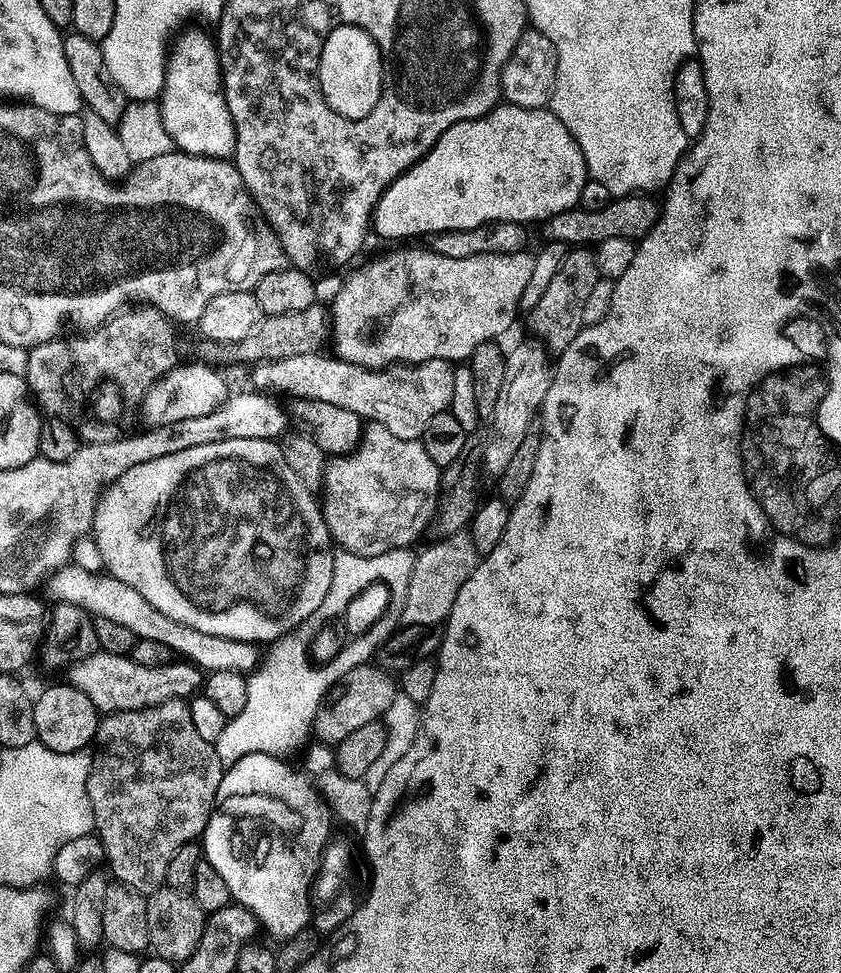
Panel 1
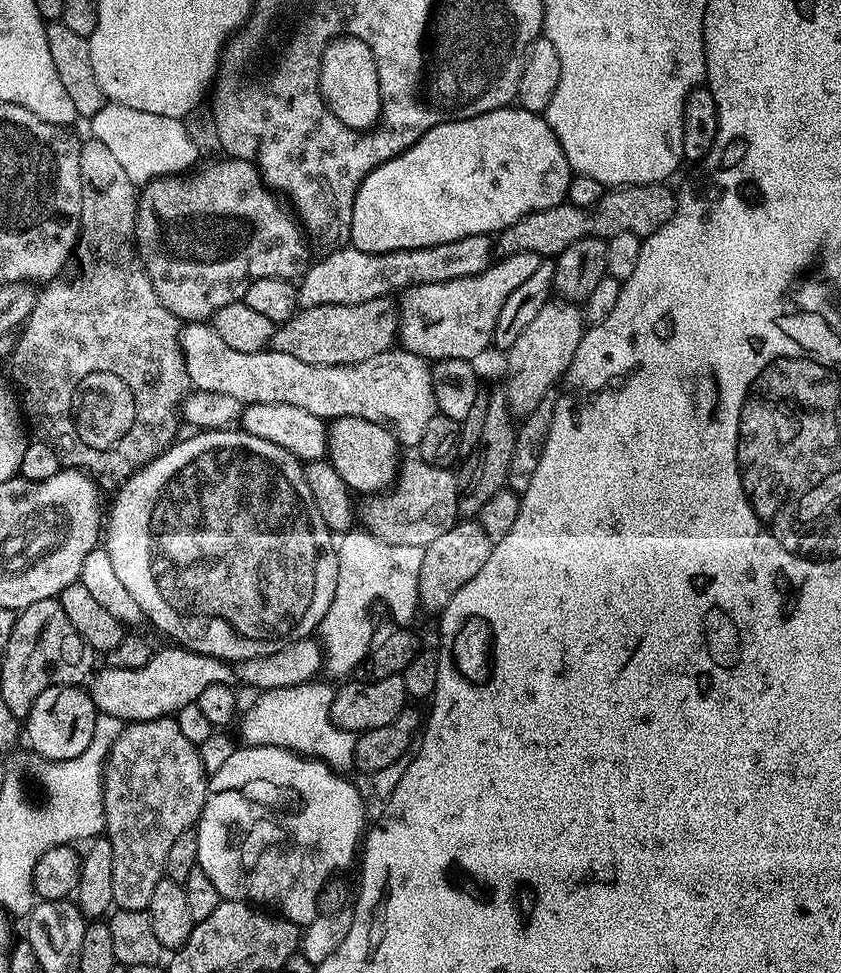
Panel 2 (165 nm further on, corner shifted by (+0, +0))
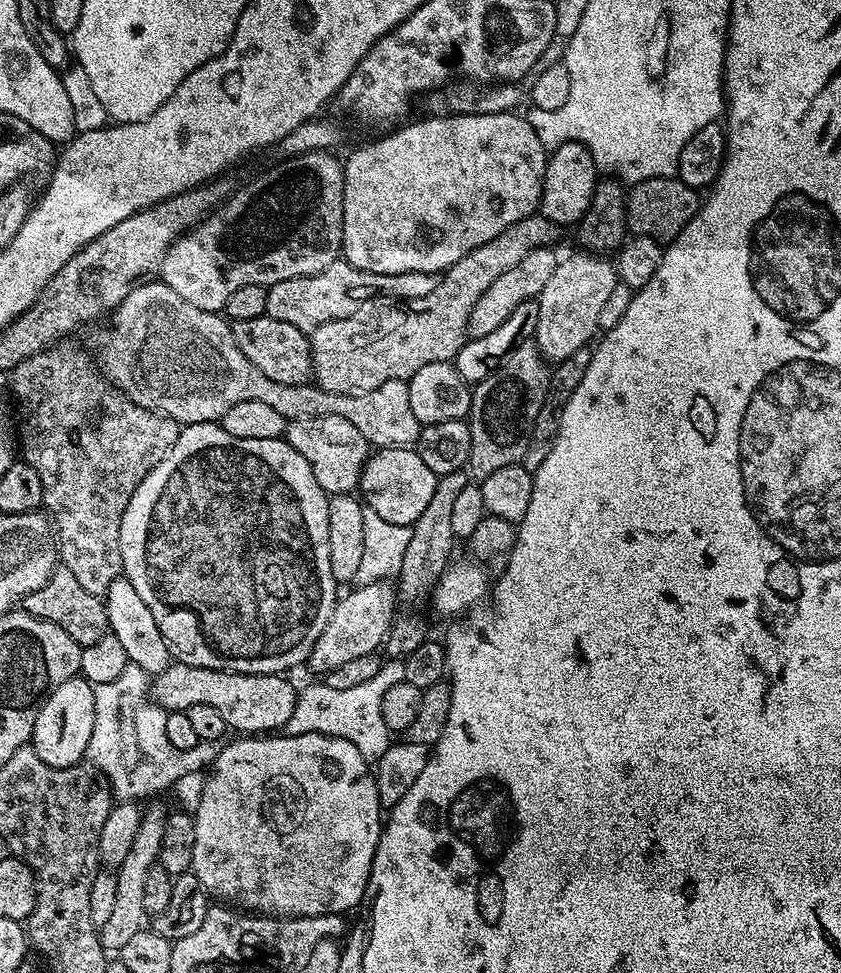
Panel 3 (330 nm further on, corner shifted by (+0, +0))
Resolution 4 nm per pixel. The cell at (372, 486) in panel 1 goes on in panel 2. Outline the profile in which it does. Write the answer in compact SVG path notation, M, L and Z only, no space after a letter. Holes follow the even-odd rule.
M419 458L405 459L391 490L369 499L372 501L364 508L363 527L391 544L423 548L461 519L459 497L460 481L451 467L430 466Z

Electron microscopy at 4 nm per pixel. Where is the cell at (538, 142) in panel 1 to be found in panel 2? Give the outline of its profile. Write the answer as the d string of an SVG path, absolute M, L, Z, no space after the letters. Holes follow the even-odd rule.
M509 106L490 110L486 114L478 114L474 118L451 120L445 124L434 126L429 132L422 134L422 138L418 138L416 144L410 145L404 152L390 158L382 166L378 166L360 183L360 189L356 191L354 198L350 244L351 247L363 252L397 252L398 250L438 246L442 242L454 242L458 238L466 238L474 234L482 234L483 236L498 234L503 228L518 222L518 218L522 218L526 214L538 210L550 210L554 206L565 203L573 175L572 167L566 162L566 154L562 154L562 146L554 134L554 130L550 130L547 119L541 113L527 112L526 109L519 106Z

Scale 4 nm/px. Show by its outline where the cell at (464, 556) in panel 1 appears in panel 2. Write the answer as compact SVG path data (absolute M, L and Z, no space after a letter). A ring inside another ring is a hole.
M464 518L457 522L446 534L434 538L434 542L423 547L422 570L418 578L418 590L420 591L420 604L423 607L443 610L448 605L450 598L482 570L482 565L488 561L492 553L494 541L482 530L479 522L472 518Z

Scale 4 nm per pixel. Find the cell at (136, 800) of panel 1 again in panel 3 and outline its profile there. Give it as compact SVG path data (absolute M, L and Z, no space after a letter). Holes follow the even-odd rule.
M147 807L143 809L138 832L134 834L134 844L130 846L130 854L126 854L126 862L122 862L122 866L115 869L118 894L114 901L114 910L111 911L106 923L99 925L98 928L100 945L109 953L120 953L122 946L126 946L126 941L142 931L143 924L140 923L146 920L146 913L142 906L142 889L146 870L157 867L160 858L165 815L165 809Z

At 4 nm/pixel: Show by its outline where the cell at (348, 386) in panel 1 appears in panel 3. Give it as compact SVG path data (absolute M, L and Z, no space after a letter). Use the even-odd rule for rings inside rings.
M163 282L139 284L115 308L110 319L112 329L100 340L100 356L104 359L103 375L137 406L150 408L169 420L175 420L177 425L210 424L219 421L226 410L230 410L230 406L238 406L238 402L266 402L266 406L278 410L278 414L282 414L288 422L311 416L346 418L346 422L354 422L358 434L362 434L362 438L366 438L369 445L376 448L407 448L415 445L420 437L422 425L410 410L410 394L405 381L391 380L378 386L378 390L370 390L357 396L327 392L317 388L312 382L274 382L266 378L262 370L255 368L246 354L242 354L242 350L238 350L232 340L229 321L223 315L190 306L186 298L178 298L178 294L174 294L174 290L170 290L170 286Z

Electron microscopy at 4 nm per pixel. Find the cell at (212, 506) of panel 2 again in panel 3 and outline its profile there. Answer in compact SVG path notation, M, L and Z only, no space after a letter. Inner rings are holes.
M216 422L190 424L179 429L170 450L134 490L122 514L120 527L123 575L138 592L138 598L146 602L146 610L154 614L158 630L162 630L171 655L179 663L242 674L284 674L289 671L287 668L296 668L299 664L301 667L307 661L310 650L314 642L318 642L318 634L322 634L338 599L338 581L332 577L330 570L329 499L329 493L318 486L318 478L314 478L310 462L306 462L306 458L302 458L302 454L298 454L298 450L294 450L287 439L234 438L234 434L226 434L226 430Z

